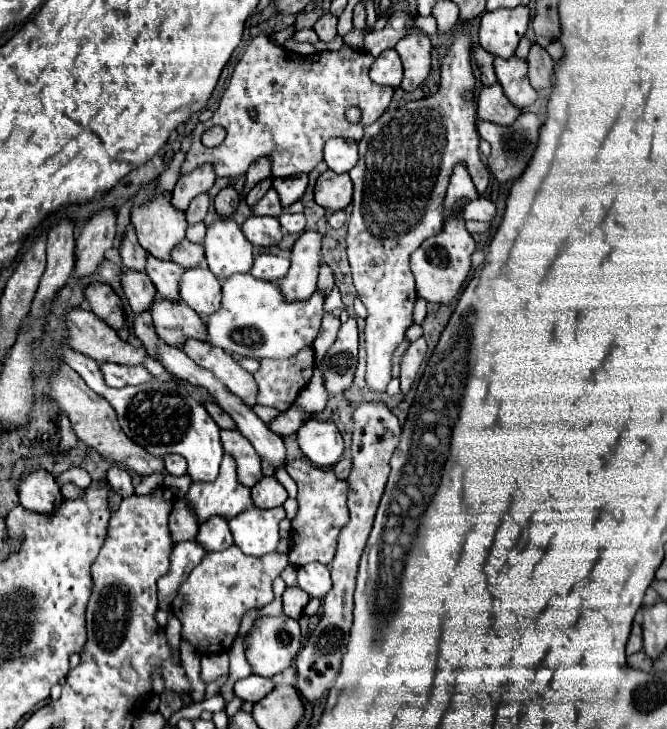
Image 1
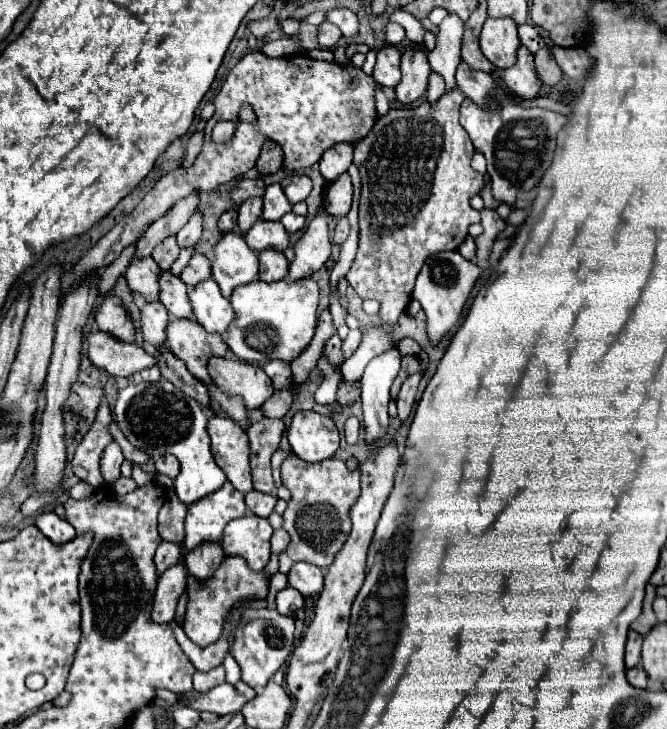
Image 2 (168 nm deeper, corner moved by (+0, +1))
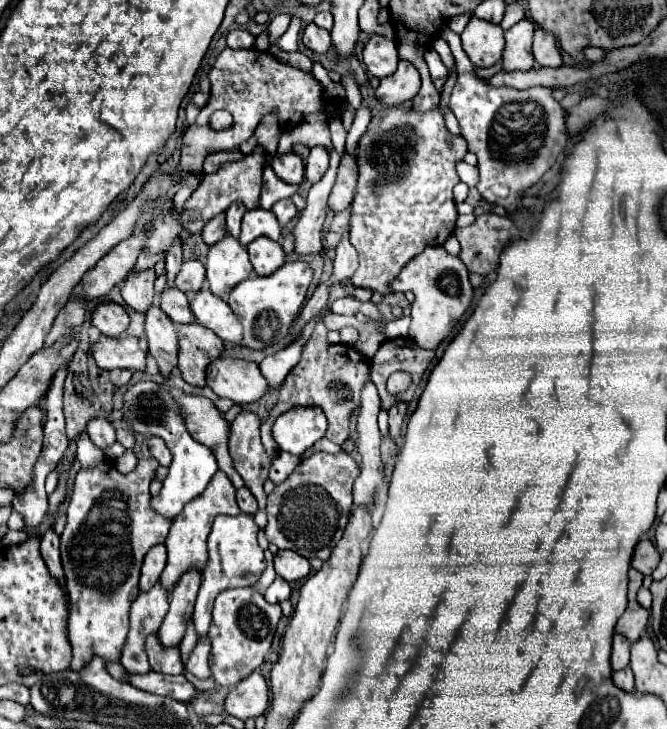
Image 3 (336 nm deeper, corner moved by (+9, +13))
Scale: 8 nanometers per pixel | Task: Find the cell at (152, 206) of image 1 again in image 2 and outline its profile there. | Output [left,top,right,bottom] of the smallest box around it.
[153,236,179,270]

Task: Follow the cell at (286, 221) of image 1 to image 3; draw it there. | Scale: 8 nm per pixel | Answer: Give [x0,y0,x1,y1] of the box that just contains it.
[272,198,296,226]

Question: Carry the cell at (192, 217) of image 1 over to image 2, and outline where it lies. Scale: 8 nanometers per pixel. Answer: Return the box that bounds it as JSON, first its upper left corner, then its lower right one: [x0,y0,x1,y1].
[177,214,203,248]

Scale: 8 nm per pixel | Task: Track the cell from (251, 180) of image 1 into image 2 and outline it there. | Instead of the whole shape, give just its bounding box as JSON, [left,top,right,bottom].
[257,142,283,174]

